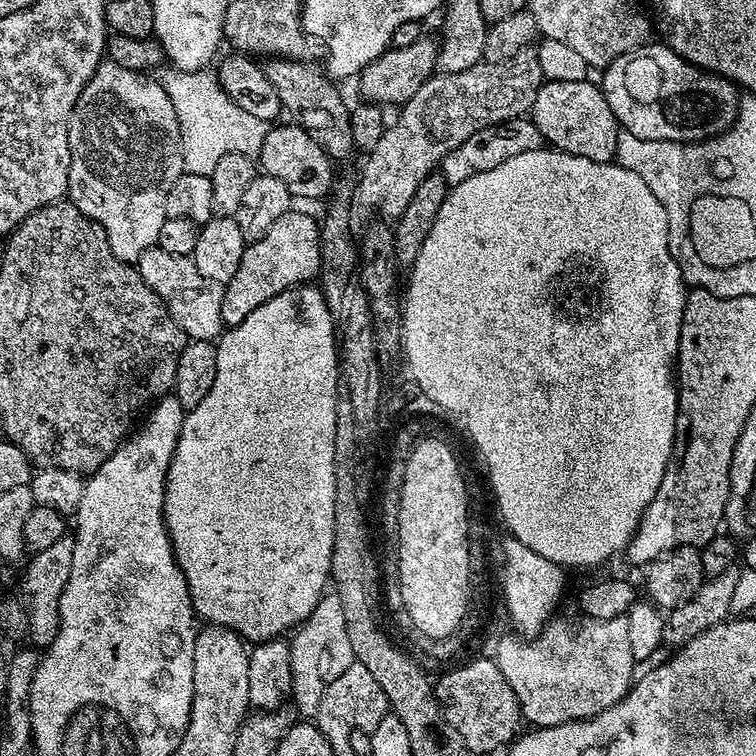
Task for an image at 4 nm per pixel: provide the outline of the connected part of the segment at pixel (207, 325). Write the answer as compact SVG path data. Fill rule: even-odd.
M158 247L147 249L138 261L140 277L160 301L166 306L170 318L189 341L215 341L225 331L226 325L222 318L222 298L224 289L210 278L202 278L198 266L191 256L166 254L166 250Z

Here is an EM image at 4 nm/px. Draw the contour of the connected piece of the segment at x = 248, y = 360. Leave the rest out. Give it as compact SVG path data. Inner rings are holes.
M311 283L301 284L262 302L262 306L246 314L242 322L231 325L219 337L216 353L218 374L214 374L214 386L210 386L210 394L206 394L198 406L185 411L182 430L174 446L164 483L164 525L172 543L172 553L176 555L176 562L188 583L193 613L199 619L201 616L205 625L228 628L248 642L263 642L283 637L287 628L292 630L303 624L330 584L334 546L336 384L338 388L342 376L338 355L338 324L319 287Z

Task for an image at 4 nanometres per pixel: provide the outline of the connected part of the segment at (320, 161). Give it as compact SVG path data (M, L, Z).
M280 122L269 127L266 142L262 142L262 150L258 157L259 167L262 169L263 175L273 176L286 182L293 197L300 199L301 196L304 200L322 199L321 201L323 201L334 187L334 175L332 176L334 162L324 153L322 146L318 146L318 142L314 142L311 134L301 128L299 124L284 123Z

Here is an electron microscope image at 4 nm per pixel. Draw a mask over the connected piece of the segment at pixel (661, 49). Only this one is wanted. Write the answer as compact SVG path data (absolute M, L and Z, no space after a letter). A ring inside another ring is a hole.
M659 43L624 53L603 69L602 91L621 129L647 140L691 142L707 140L732 127L740 109L737 85L687 63L667 43Z

